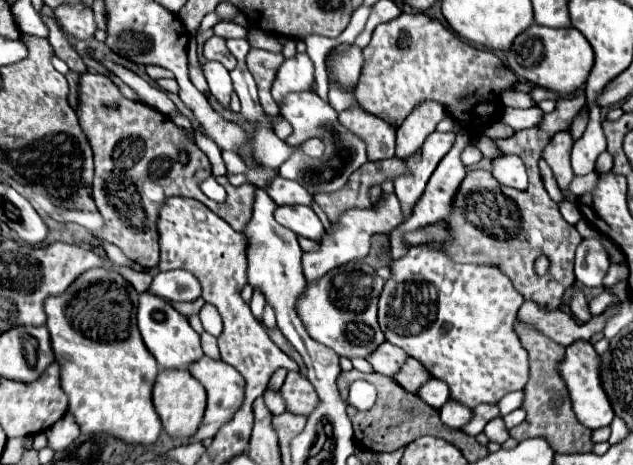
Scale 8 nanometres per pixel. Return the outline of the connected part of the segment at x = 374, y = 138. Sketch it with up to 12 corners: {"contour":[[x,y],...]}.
{"contour":[[359,108],[340,123],[367,146],[367,160],[395,156],[395,132]]}

